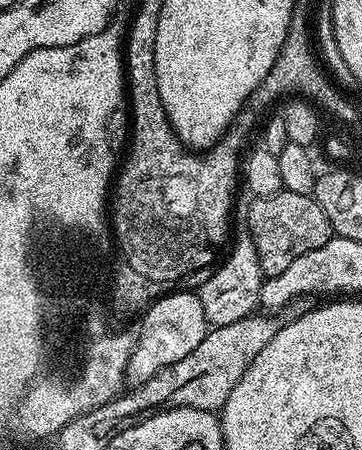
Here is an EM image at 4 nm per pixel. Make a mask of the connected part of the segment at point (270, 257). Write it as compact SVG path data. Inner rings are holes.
M281 189L278 193L262 195L251 201L246 230L253 237L264 277L284 272L296 258L302 257L302 253L310 253L310 249L322 249L322 245L333 238L330 221L326 221L322 205L318 205L312 195Z

